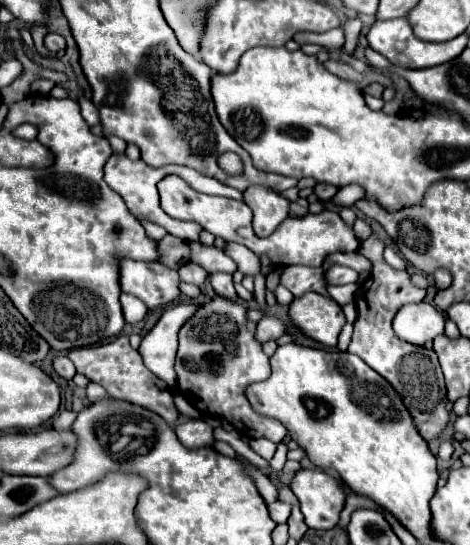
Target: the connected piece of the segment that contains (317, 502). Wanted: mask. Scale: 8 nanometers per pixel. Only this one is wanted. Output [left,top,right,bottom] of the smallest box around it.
[290,469,346,529]

